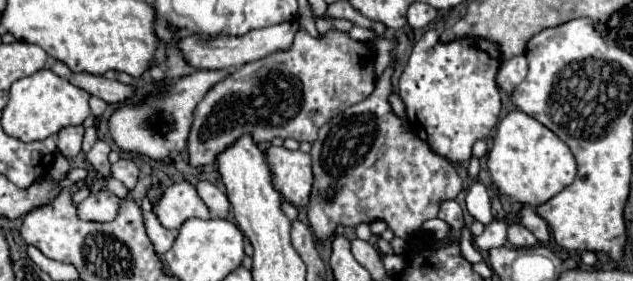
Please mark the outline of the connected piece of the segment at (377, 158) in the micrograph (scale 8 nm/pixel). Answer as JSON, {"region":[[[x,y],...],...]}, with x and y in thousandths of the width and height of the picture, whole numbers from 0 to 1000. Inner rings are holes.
{"region":[[[613,235],[597,285],[591,327],[578,356],[547,384],[521,434],[515,434],[506,456],[502,498],[493,512],[490,555],[496,598],[496,669],[487,726],[487,790],[506,854],[518,854],[531,826],[534,797],[566,804],[569,790],[585,797],[591,783],[613,790],[616,819],[629,847],[648,854],[660,833],[660,811],[670,783],[679,783],[692,762],[698,719],[717,712],[730,676],[730,641],[714,584],[705,562],[686,548],[673,520],[673,505],[635,456],[635,427],[619,399],[613,370],[613,342],[619,320],[616,270],[619,242]]]}

